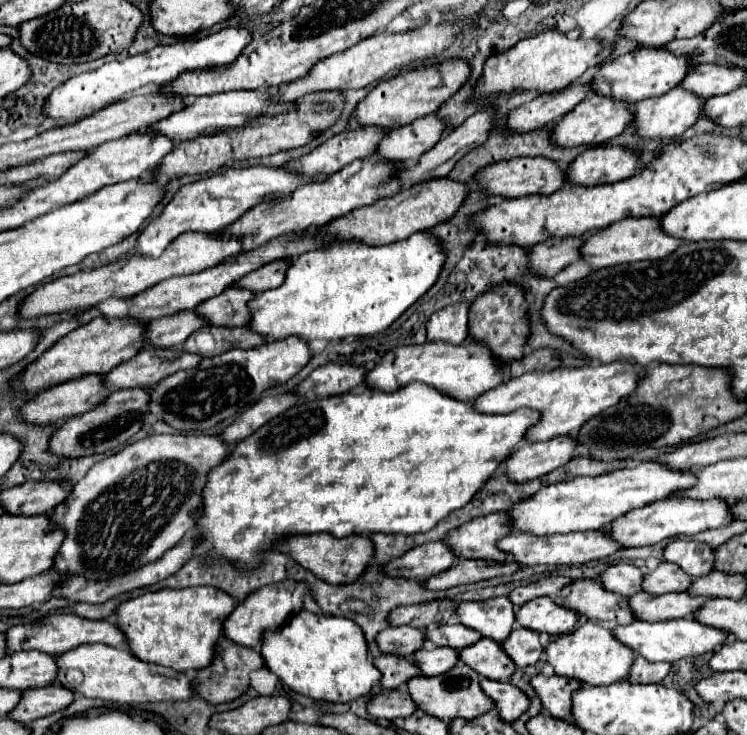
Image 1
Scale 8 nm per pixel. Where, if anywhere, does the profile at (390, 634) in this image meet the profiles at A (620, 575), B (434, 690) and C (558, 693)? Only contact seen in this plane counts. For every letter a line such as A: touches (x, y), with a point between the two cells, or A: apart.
A: apart
B: apart
C: apart

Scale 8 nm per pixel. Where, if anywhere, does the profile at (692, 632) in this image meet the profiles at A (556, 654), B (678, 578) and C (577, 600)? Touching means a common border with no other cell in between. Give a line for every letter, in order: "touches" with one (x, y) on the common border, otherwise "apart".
A: touches (620, 642)
B: apart
C: touches (623, 624)

